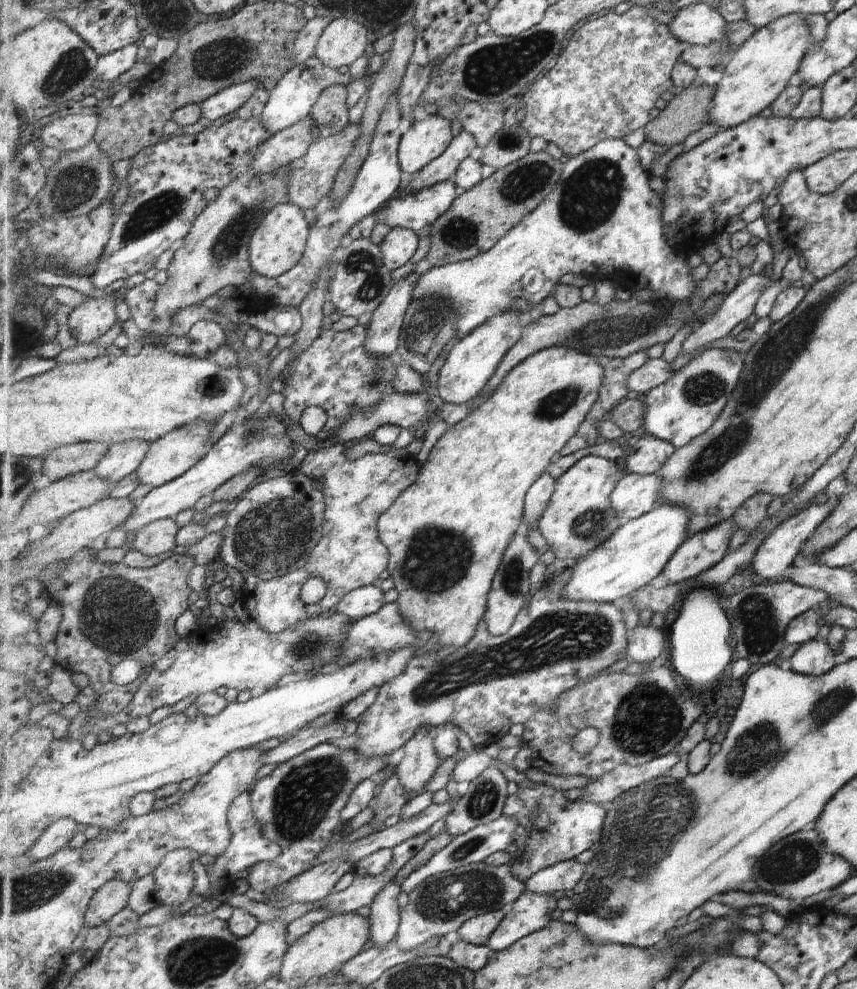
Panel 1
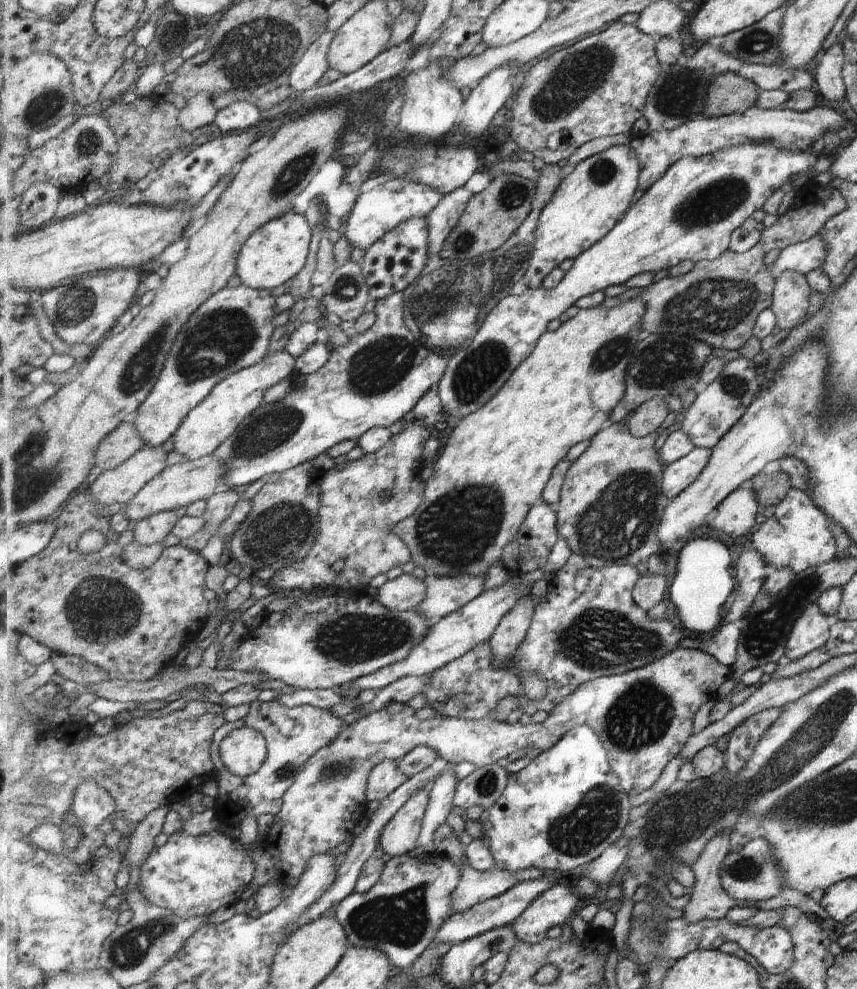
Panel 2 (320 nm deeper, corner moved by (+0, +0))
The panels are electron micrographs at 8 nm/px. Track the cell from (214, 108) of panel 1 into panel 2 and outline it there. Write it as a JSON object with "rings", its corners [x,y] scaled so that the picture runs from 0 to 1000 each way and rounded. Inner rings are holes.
{"rings":[[[277,102],[265,109],[257,110],[252,125],[258,133],[267,135],[281,132],[301,131],[308,125],[305,110],[291,102]]]}

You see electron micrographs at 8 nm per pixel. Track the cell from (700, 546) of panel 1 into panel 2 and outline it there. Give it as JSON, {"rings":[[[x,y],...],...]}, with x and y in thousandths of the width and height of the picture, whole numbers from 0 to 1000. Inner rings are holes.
{"rings":[[[860,494],[837,514],[827,527],[832,534],[851,542],[874,542],[883,533],[883,520],[888,518],[883,498],[876,494]]]}

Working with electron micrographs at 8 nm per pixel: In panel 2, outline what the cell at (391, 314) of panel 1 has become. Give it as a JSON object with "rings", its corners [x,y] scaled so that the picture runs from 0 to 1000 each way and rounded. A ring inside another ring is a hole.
{"rings":[[[543,188],[530,192],[527,195],[518,197],[517,203],[499,216],[499,225],[502,229],[502,261],[512,259],[517,253],[518,245],[536,226],[537,218],[540,218],[547,203],[554,197]]]}

